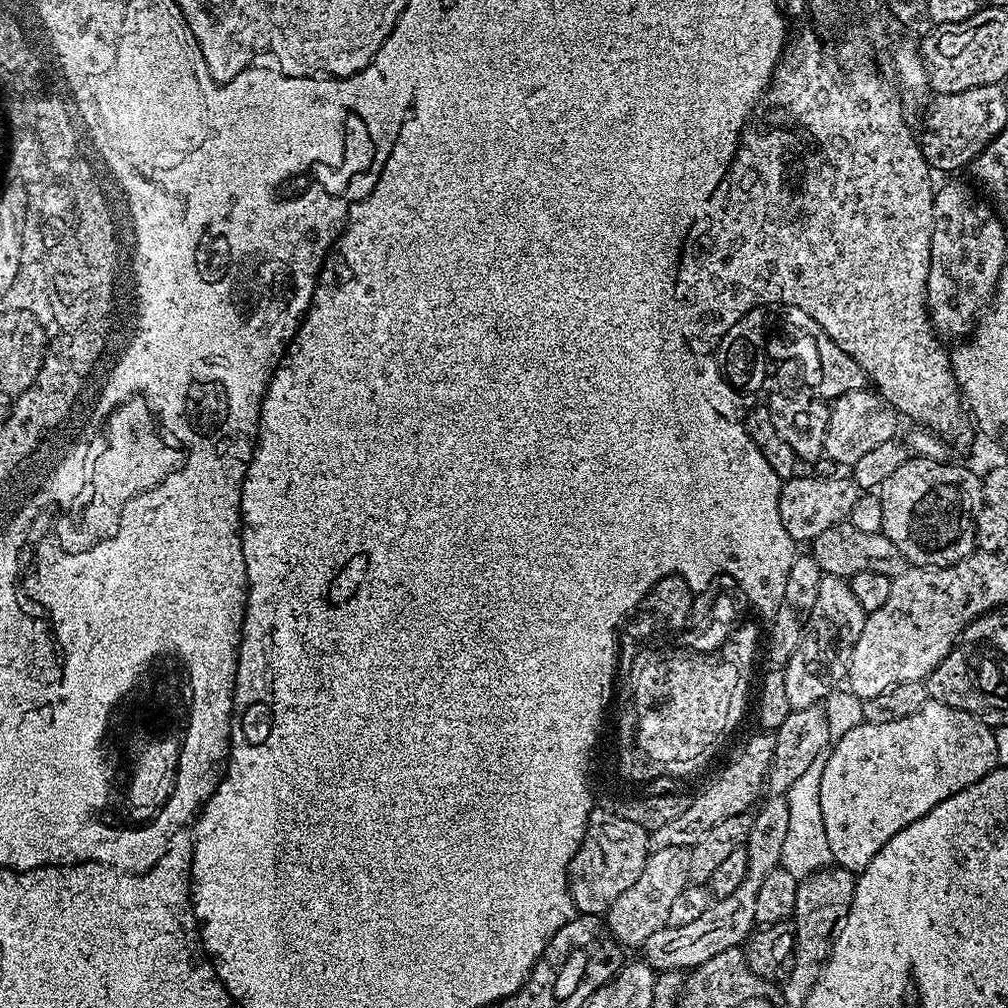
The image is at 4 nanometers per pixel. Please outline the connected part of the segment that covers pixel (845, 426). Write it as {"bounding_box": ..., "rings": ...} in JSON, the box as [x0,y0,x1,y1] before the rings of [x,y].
{"bounding_box":[824,389,898,466],"rings":[[[856,389],[853,392],[837,395],[828,408],[828,425],[824,456],[839,466],[850,466],[858,462],[870,450],[875,450],[881,442],[893,439],[896,433],[898,413],[887,404],[875,390]]]}

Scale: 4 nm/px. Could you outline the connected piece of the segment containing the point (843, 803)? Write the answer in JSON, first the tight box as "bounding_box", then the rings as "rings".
{"bounding_box":[820,699,999,874],"rings":[[[929,699],[928,703],[921,706],[917,712],[898,722],[862,723],[854,726],[854,730],[846,730],[846,734],[842,734],[842,738],[838,738],[831,745],[826,758],[826,770],[822,770],[822,794],[820,795],[822,798],[822,822],[826,826],[826,842],[830,842],[830,854],[833,861],[839,867],[850,870],[853,874],[860,873],[874,858],[874,854],[878,854],[878,850],[882,850],[882,846],[886,846],[886,842],[890,842],[890,838],[894,838],[894,834],[898,834],[898,830],[910,826],[910,822],[914,822],[925,816],[930,810],[934,810],[934,806],[938,806],[938,802],[966,790],[971,784],[993,772],[998,767],[999,760],[995,731],[989,728],[981,717],[973,716],[972,713],[963,712],[957,708],[951,708],[934,699]]]}

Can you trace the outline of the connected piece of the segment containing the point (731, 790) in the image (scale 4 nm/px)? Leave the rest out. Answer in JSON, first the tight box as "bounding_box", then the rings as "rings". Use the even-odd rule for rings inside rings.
{"bounding_box":[648,730,776,851],"rings":[[[760,730],[757,733],[757,736],[750,737],[741,746],[740,753],[717,774],[716,780],[710,781],[700,793],[692,796],[688,810],[683,811],[674,821],[650,832],[648,846],[651,851],[666,850],[666,846],[690,849],[703,839],[712,826],[717,826],[718,822],[732,815],[747,813],[761,799],[760,791],[765,791],[768,771],[774,758],[776,737],[768,730]]]}

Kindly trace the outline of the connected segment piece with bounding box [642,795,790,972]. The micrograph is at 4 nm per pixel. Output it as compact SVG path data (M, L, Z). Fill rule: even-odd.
M769 795L767 799L755 809L749 838L743 846L746 850L746 870L748 871L746 878L742 878L742 882L730 894L713 899L708 908L702 910L698 918L694 918L694 922L688 923L687 926L673 928L665 926L662 930L654 930L654 934L646 938L642 946L642 959L656 972L693 970L731 947L741 947L752 935L757 927L754 913L758 906L758 890L762 887L766 874L780 867L782 846L786 843L786 822L790 822L787 795Z

